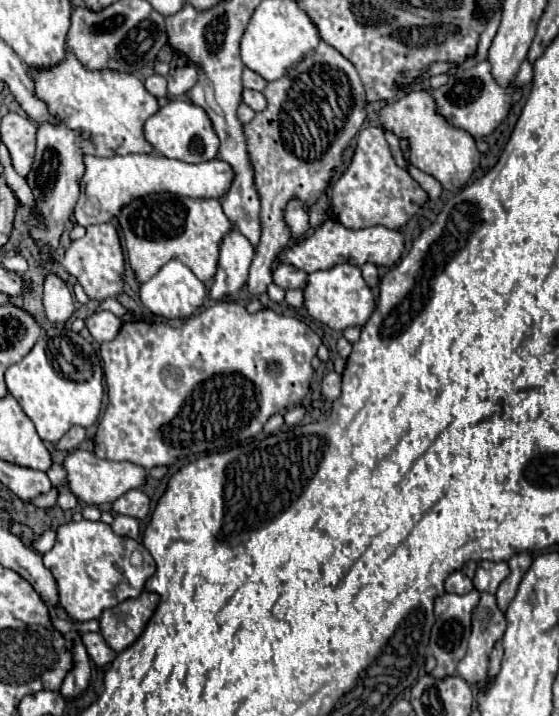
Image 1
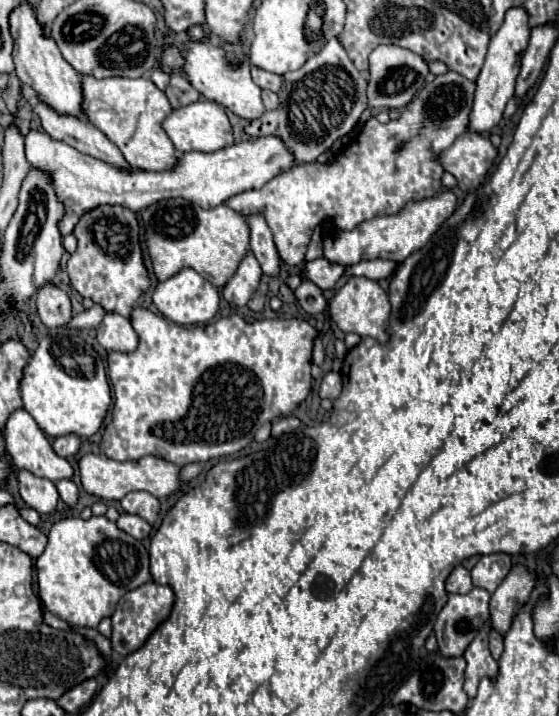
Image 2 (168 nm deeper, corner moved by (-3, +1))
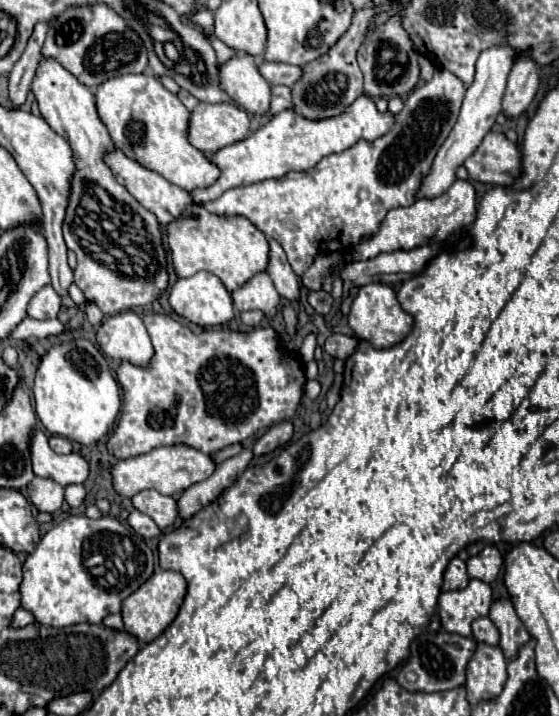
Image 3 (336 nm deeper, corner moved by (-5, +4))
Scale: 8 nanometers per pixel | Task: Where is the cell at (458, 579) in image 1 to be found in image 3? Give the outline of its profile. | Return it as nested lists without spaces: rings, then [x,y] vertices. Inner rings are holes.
[[[454,557],[450,561],[450,565],[446,567],[444,573],[444,583],[442,583],[442,591],[450,591],[450,589],[464,589],[468,585],[470,577],[466,573],[466,563],[458,557]]]

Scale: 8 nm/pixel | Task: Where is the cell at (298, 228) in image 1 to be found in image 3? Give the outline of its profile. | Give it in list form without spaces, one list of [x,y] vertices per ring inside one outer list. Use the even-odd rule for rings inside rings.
[[[436,69],[434,77],[428,83],[408,95],[408,99],[404,101],[404,109],[394,119],[394,127],[380,139],[360,139],[360,143],[354,143],[350,149],[324,157],[316,167],[308,171],[292,171],[280,179],[268,179],[264,183],[228,189],[220,199],[204,203],[204,207],[218,215],[242,215],[250,219],[266,237],[274,237],[284,247],[288,263],[292,265],[294,273],[302,277],[302,273],[314,263],[314,257],[326,243],[328,249],[350,247],[352,243],[356,243],[356,239],[376,233],[376,227],[380,227],[384,215],[390,209],[412,205],[416,201],[416,193],[420,191],[440,145],[446,141],[458,119],[464,93],[466,87],[454,73],[450,73],[448,69]]]

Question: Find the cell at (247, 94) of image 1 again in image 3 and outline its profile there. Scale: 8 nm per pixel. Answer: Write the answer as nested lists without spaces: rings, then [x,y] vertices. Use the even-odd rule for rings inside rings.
[[[272,87],[272,101],[270,101],[270,113],[276,115],[284,109],[292,107],[292,97],[290,97],[290,87]]]

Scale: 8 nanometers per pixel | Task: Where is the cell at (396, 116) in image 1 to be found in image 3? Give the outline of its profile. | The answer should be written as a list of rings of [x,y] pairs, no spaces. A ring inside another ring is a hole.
[[[490,131],[478,149],[464,161],[470,181],[508,185],[520,175],[520,151],[502,131]]]

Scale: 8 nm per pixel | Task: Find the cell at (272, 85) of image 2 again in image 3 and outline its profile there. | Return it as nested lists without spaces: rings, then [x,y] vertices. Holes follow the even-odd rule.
[[[262,61],[258,65],[258,71],[270,85],[288,85],[288,87],[292,87],[292,83],[302,75],[300,67],[286,63],[268,63],[268,61]]]

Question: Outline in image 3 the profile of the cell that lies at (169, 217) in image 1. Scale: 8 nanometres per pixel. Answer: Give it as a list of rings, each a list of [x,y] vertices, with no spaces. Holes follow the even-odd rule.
[[[192,203],[178,219],[166,225],[166,235],[172,253],[172,267],[178,277],[188,277],[196,271],[210,271],[228,291],[234,291],[268,265],[266,235],[252,221],[240,215],[216,215],[206,211],[202,205]]]

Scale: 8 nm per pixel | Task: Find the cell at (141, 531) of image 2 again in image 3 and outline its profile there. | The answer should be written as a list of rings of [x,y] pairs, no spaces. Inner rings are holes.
[[[136,509],[128,515],[128,525],[130,525],[138,535],[142,535],[142,537],[146,537],[146,539],[152,539],[152,537],[160,535],[158,525],[156,525],[148,515],[144,515],[144,513],[136,511]]]

